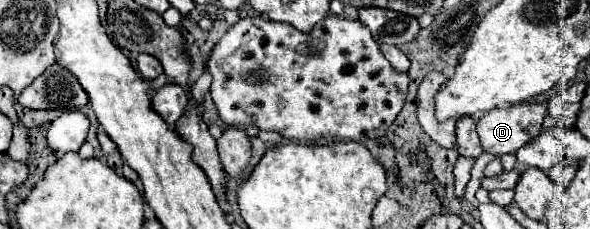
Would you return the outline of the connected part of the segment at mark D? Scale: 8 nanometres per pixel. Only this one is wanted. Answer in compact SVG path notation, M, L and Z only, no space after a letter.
M517 103L517 105L493 109L487 115L483 115L477 123L477 133L485 151L495 155L515 153L519 147L523 147L533 137L537 137L537 133L541 133L541 125L545 117L547 117L547 103Z

